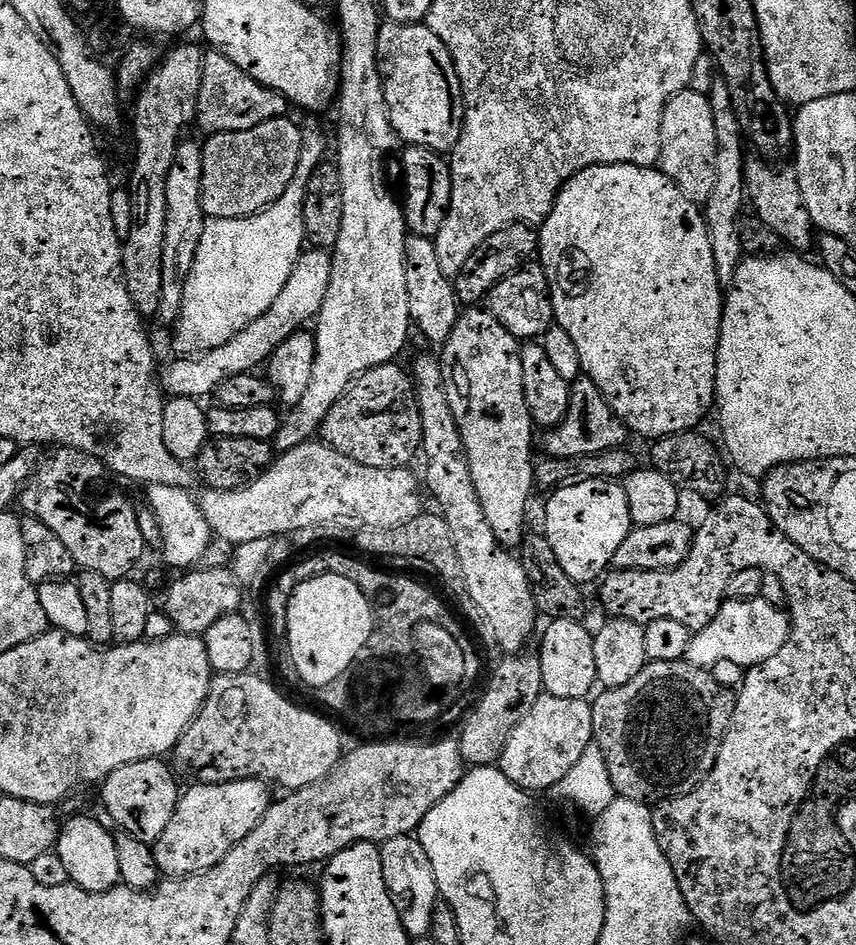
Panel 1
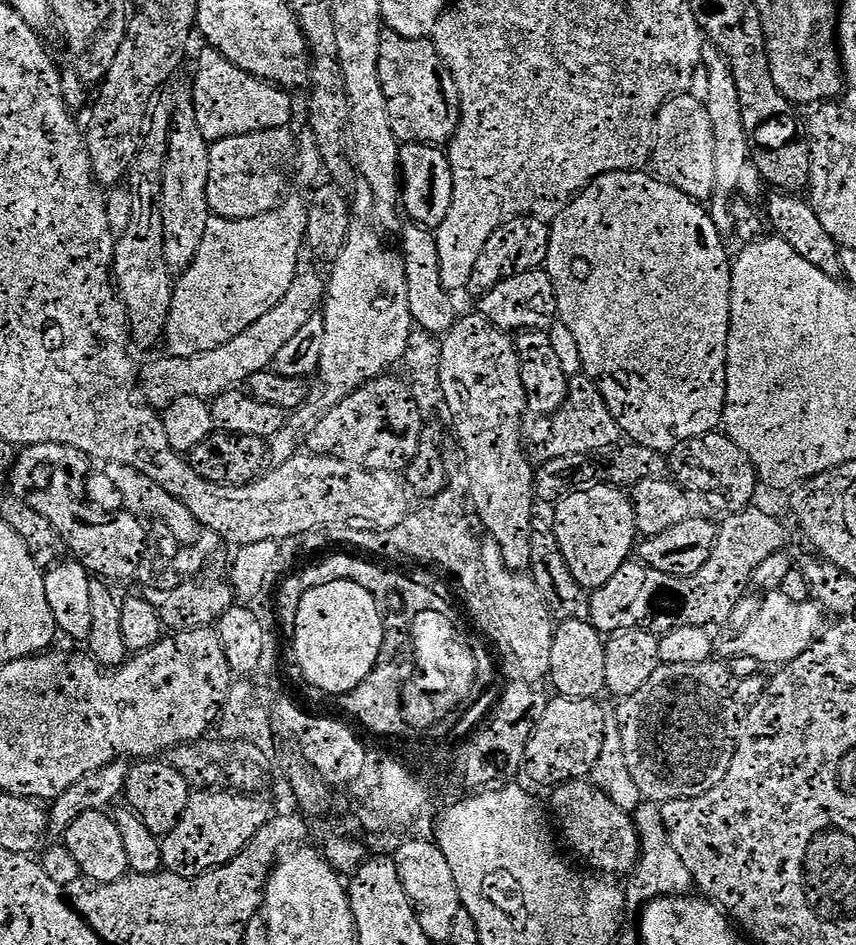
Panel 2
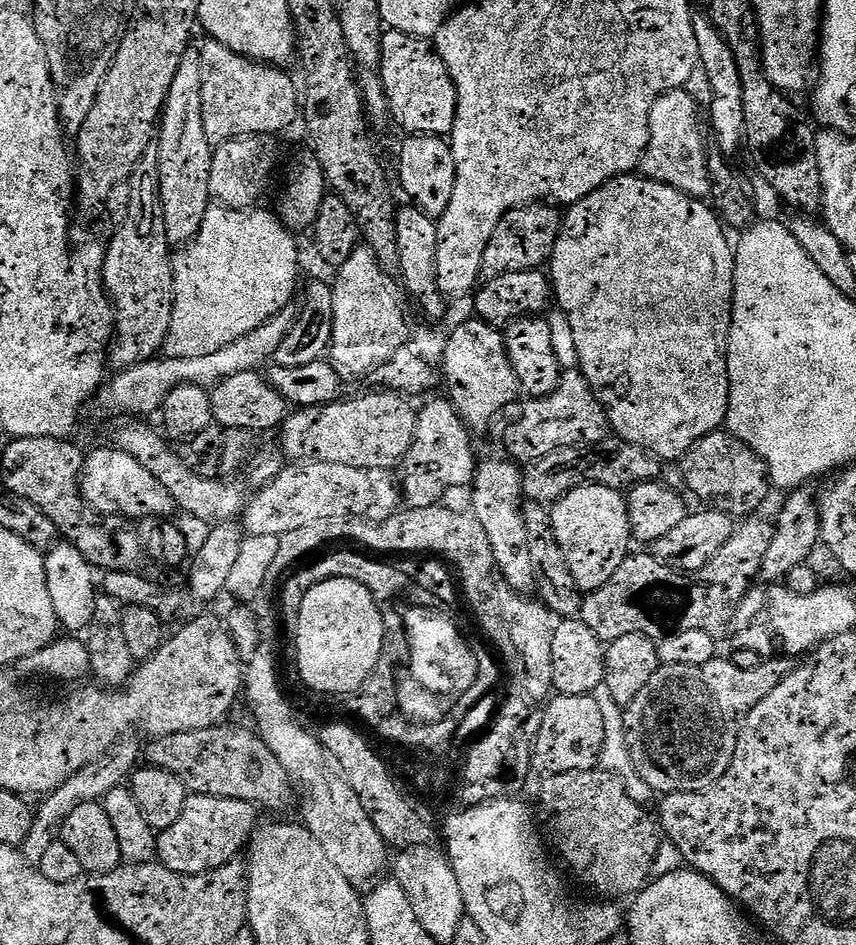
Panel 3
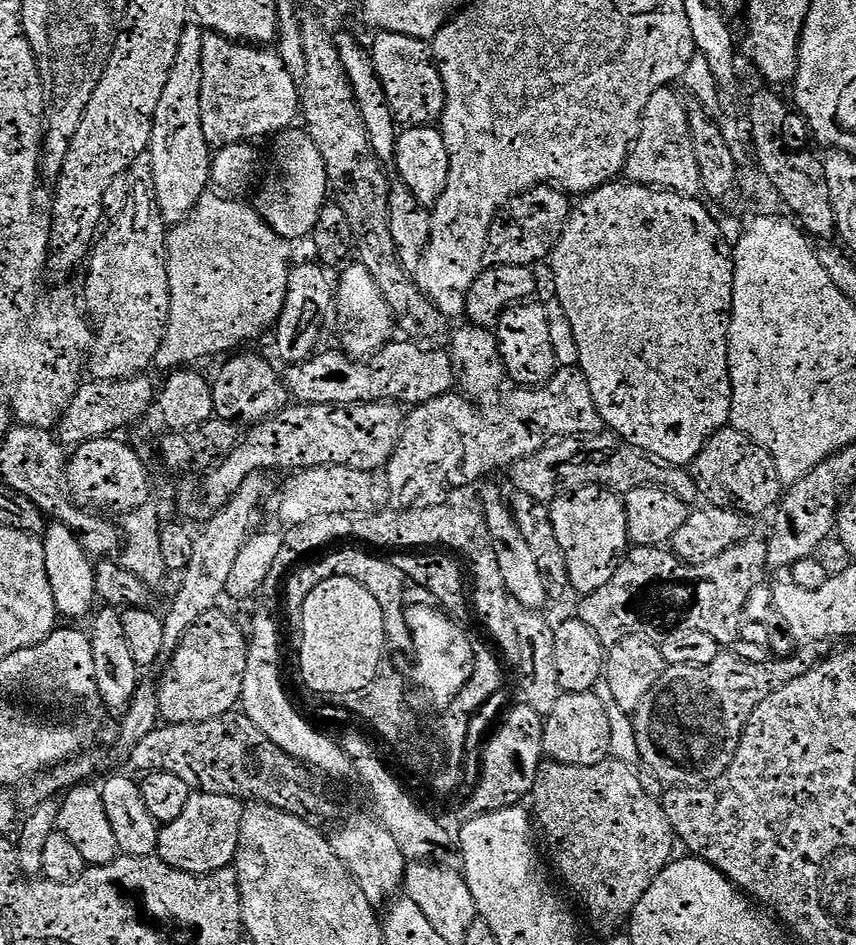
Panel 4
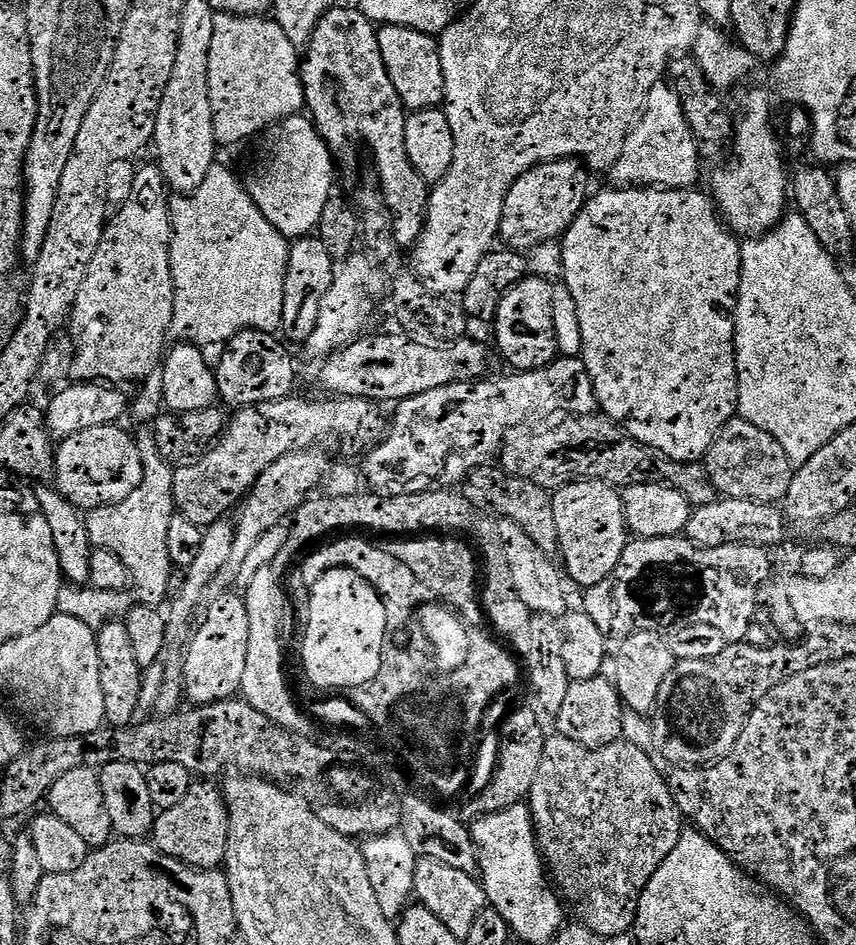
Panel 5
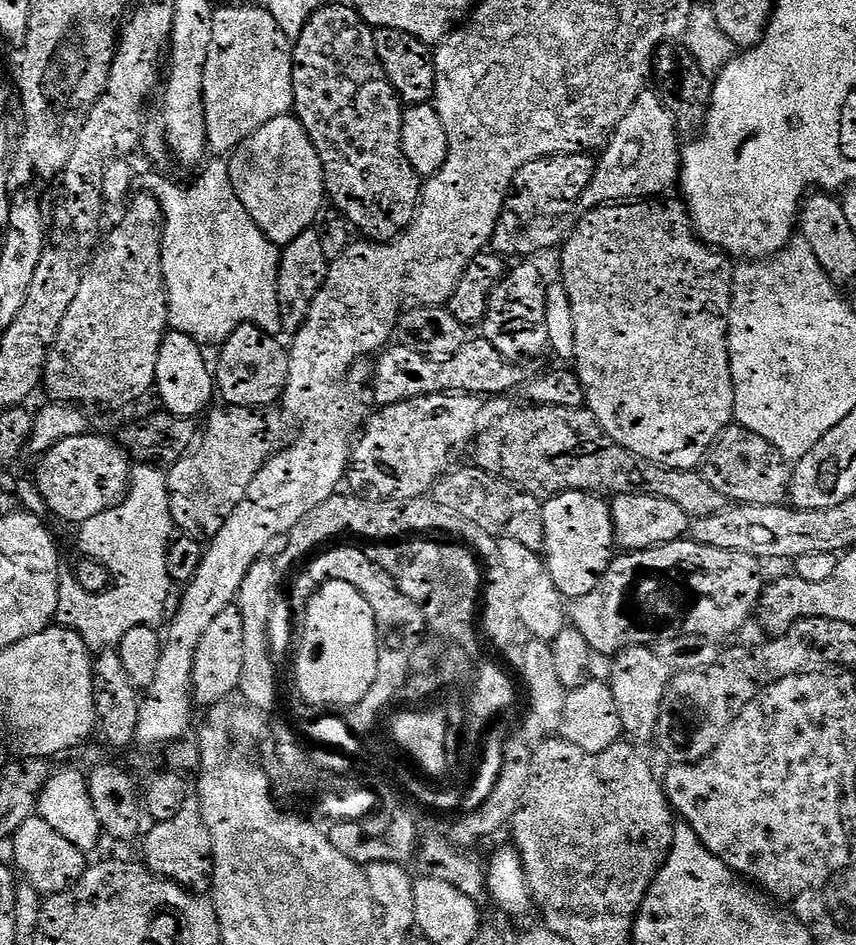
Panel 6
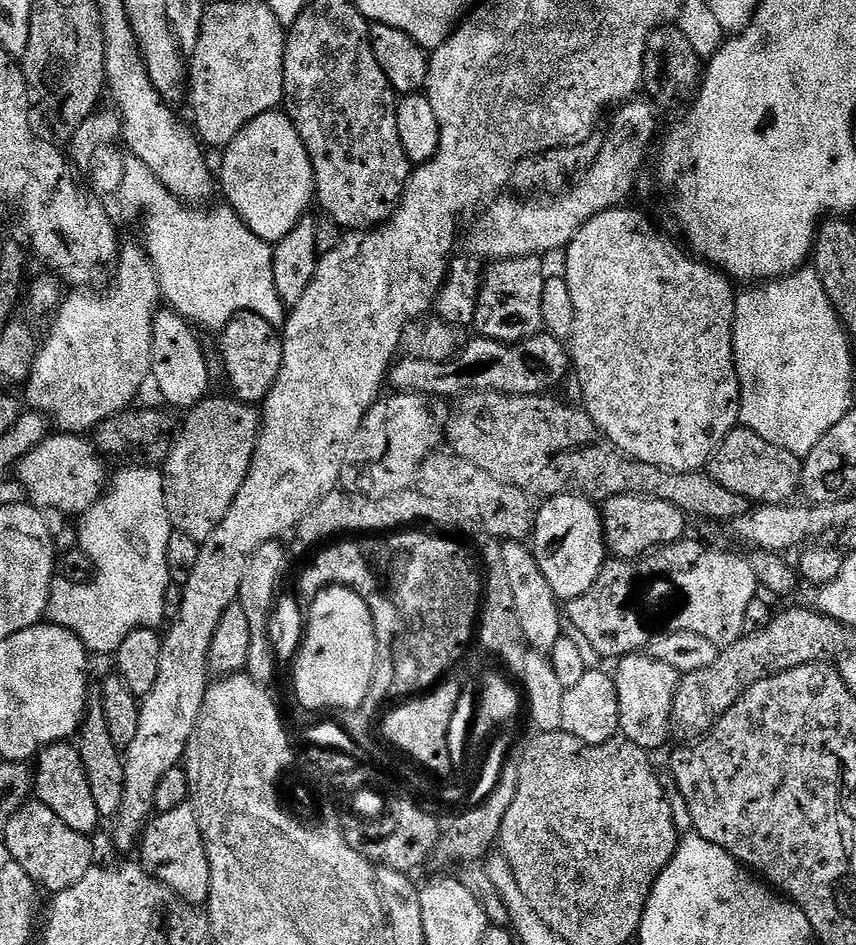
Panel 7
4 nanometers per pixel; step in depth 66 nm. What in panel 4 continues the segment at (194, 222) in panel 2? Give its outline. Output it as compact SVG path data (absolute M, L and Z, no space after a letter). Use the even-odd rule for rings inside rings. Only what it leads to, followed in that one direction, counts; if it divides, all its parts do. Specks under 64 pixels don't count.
M186 30L178 56L167 79L161 101L155 111L148 159L152 166L150 182L156 196L156 206L167 225L183 224L211 183L212 149L202 129L202 54L201 33Z

